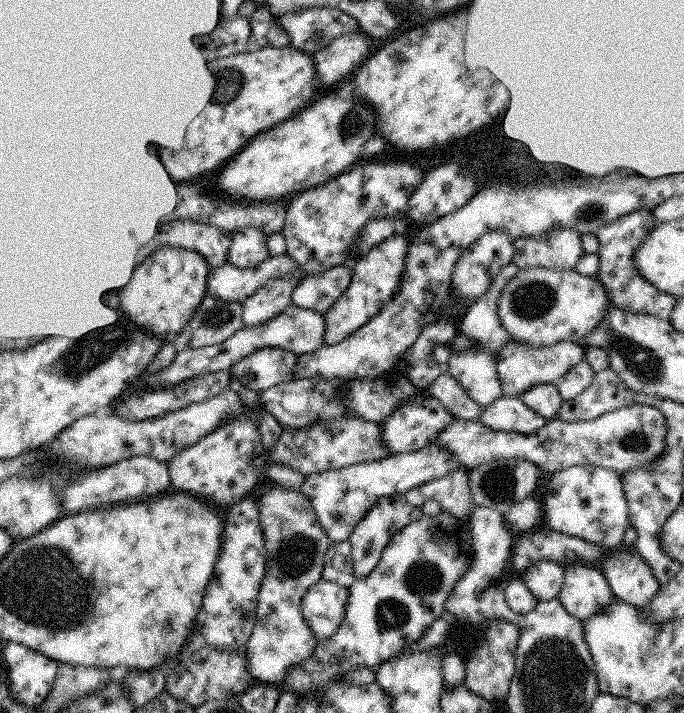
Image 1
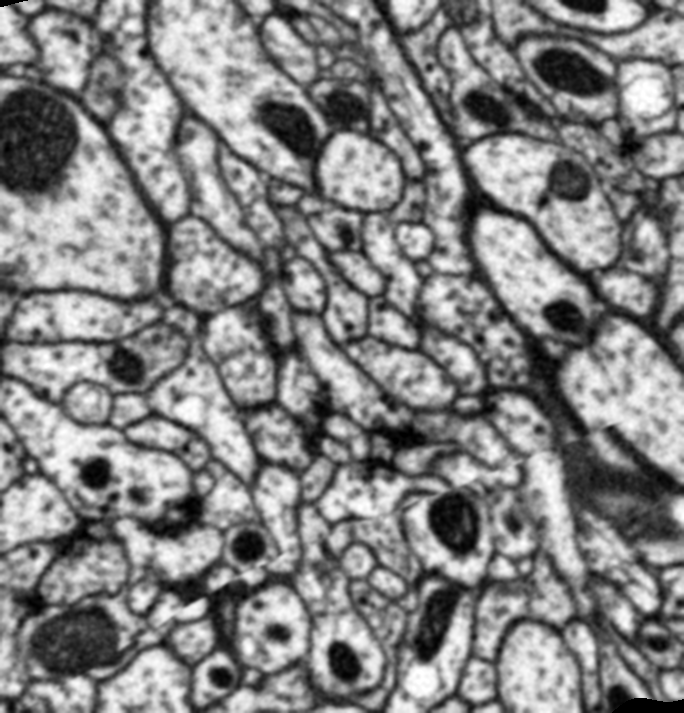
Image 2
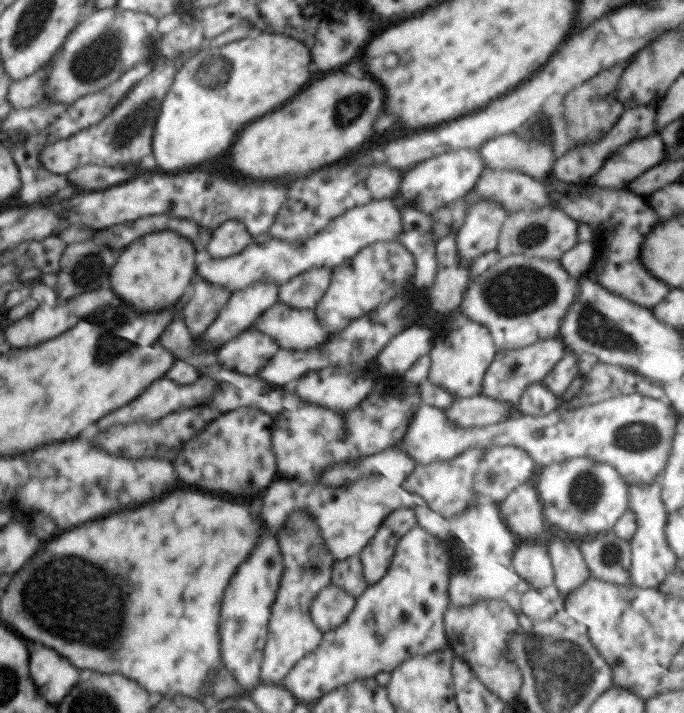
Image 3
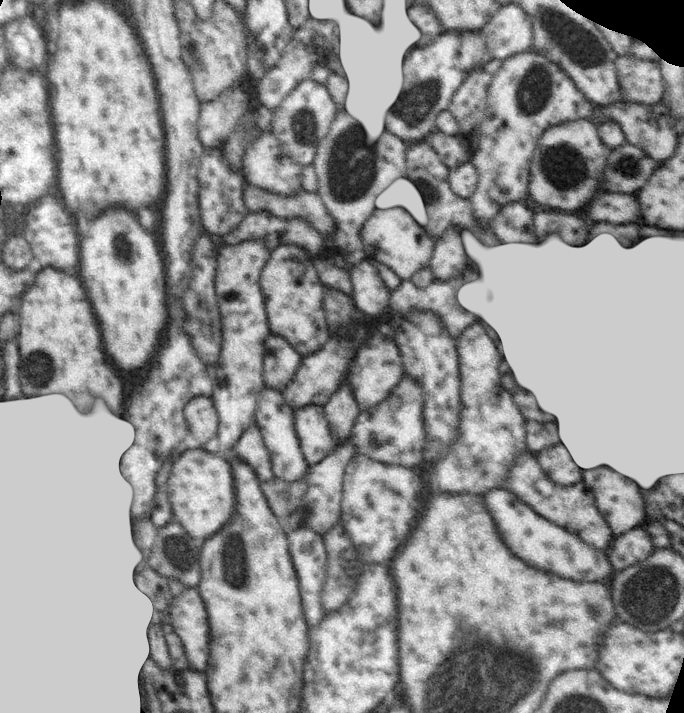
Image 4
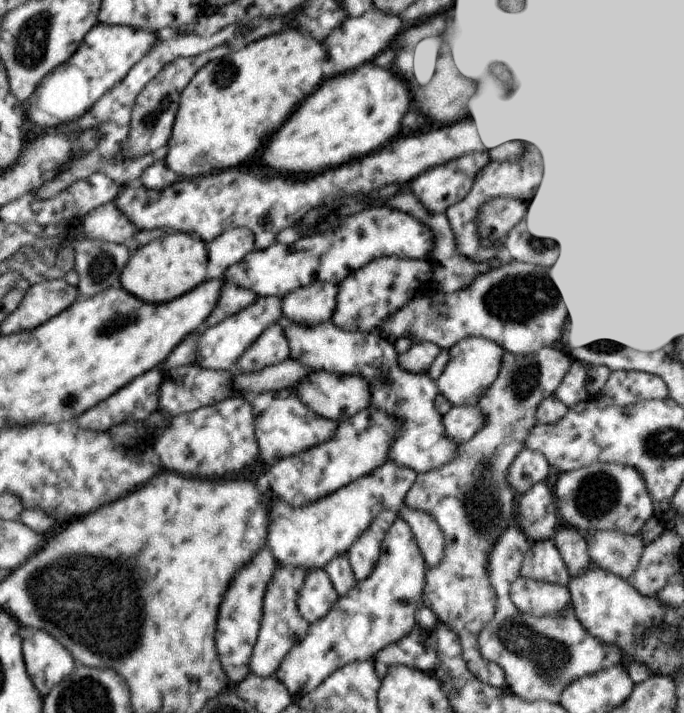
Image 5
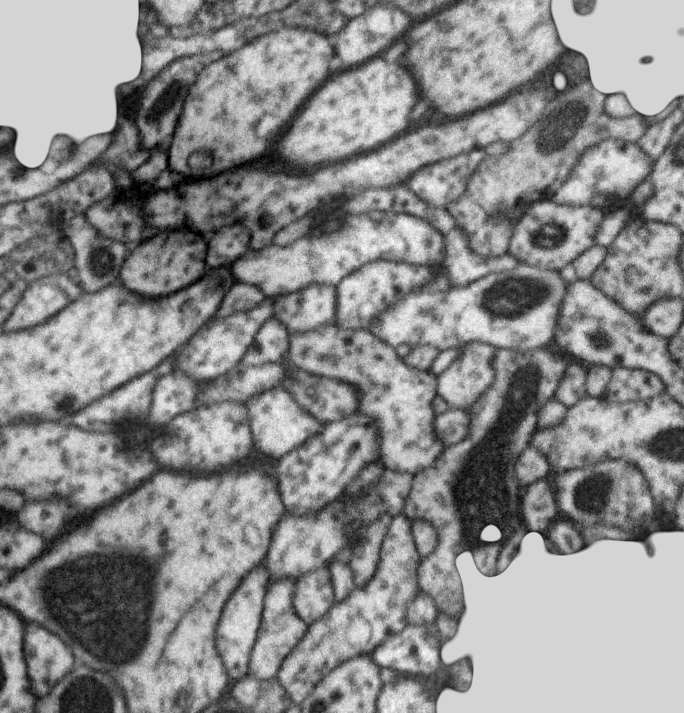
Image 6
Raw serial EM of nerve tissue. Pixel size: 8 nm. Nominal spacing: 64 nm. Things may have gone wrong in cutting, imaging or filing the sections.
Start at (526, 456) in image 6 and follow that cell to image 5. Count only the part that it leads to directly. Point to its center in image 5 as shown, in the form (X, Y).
(530, 468)

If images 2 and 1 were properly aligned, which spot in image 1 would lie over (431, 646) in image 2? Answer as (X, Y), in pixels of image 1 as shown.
(647, 353)

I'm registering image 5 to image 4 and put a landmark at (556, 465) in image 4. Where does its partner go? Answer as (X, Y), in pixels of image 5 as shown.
(315, 595)

